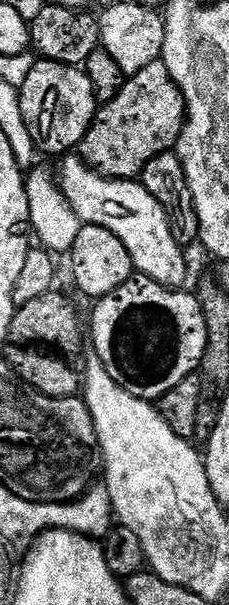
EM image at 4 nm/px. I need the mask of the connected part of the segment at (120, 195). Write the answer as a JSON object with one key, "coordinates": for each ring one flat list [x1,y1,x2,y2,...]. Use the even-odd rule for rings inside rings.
{"coordinates":[[67,156,60,162,63,163,59,166,57,189,80,221,89,226,109,228,109,232,129,248,129,256,142,277,152,278,168,288,182,287,187,278,184,247,175,239,173,223,167,217,166,208,145,189,142,181,107,178,92,170,78,156]]}

